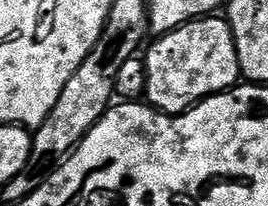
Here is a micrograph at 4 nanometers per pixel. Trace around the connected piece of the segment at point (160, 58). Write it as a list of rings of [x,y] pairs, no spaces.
[[[224,16],[200,17],[197,21],[187,23],[170,33],[160,34],[153,46],[148,46],[149,54],[144,54],[145,70],[147,71],[147,87],[145,97],[148,104],[163,113],[186,113],[193,106],[198,105],[207,97],[214,97],[217,93],[225,93],[234,88],[242,80],[241,64],[235,47],[233,32],[228,20]]]

